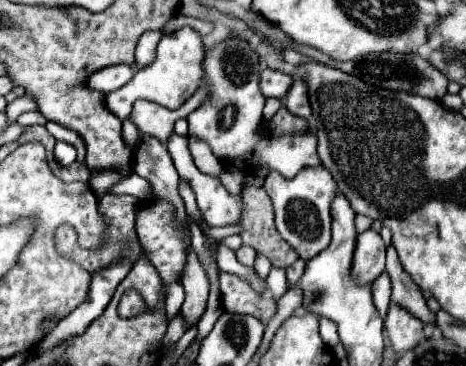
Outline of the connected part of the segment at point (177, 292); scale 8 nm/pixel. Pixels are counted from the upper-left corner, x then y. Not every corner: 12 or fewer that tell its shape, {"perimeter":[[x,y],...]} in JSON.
{"perimeter":[[180,280],[164,284],[168,320],[180,312],[184,288]]}

